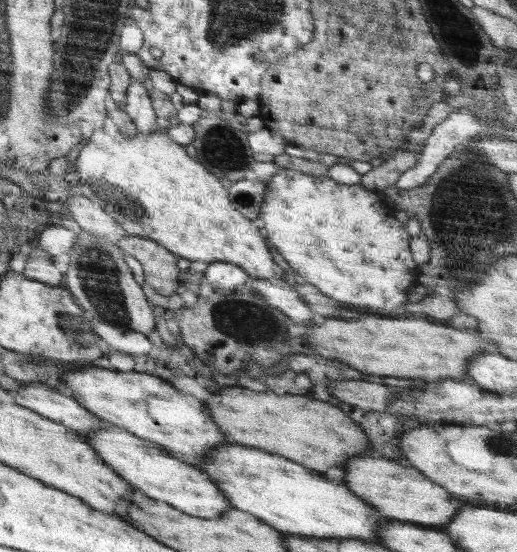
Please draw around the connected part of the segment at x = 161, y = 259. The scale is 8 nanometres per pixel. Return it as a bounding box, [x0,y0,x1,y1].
[115,236,179,296]

